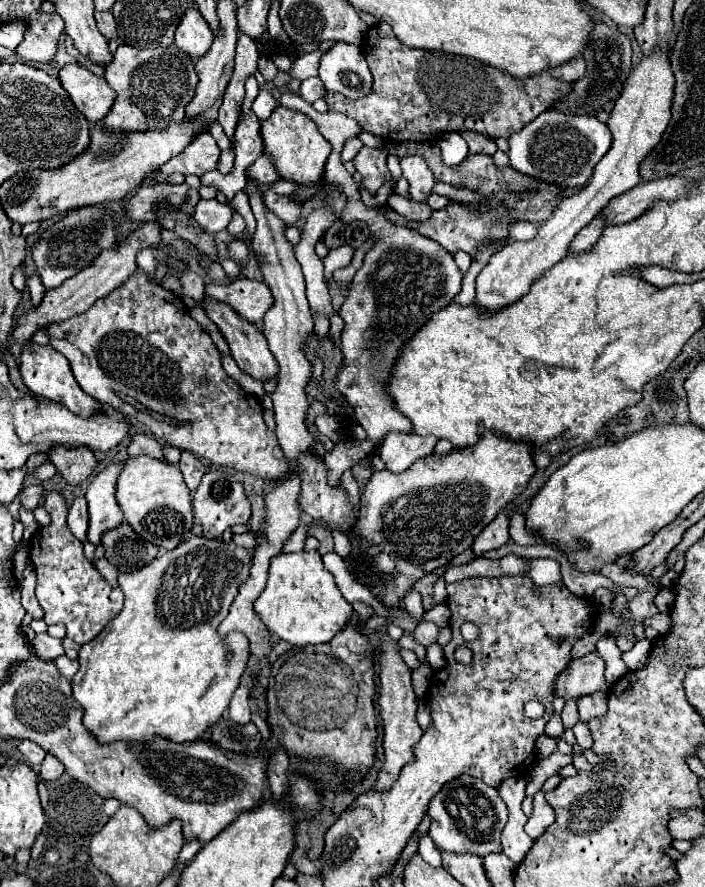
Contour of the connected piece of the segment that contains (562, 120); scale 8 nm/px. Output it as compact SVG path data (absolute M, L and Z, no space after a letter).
M545 110L521 132L515 132L509 138L509 146L509 164L515 170L565 188L579 188L591 178L597 162L611 148L611 132L595 116L571 116Z

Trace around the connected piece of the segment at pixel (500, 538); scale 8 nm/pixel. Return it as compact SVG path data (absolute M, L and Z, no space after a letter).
M503 508L501 514L497 514L497 518L485 526L485 530L477 536L477 540L473 542L473 554L475 558L481 558L485 552L495 550L503 544L509 542L509 518L507 518L507 508Z

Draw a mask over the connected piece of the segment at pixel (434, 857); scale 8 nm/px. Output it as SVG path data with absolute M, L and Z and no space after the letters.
M428 834L420 838L417 852L430 866L437 868L442 865L441 862L439 862L439 857L441 857L440 851Z

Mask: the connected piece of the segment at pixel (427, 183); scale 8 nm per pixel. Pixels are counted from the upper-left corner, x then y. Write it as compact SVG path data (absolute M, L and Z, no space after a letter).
M405 156L401 158L403 178L409 182L409 198L413 202L427 202L435 178L421 156Z

